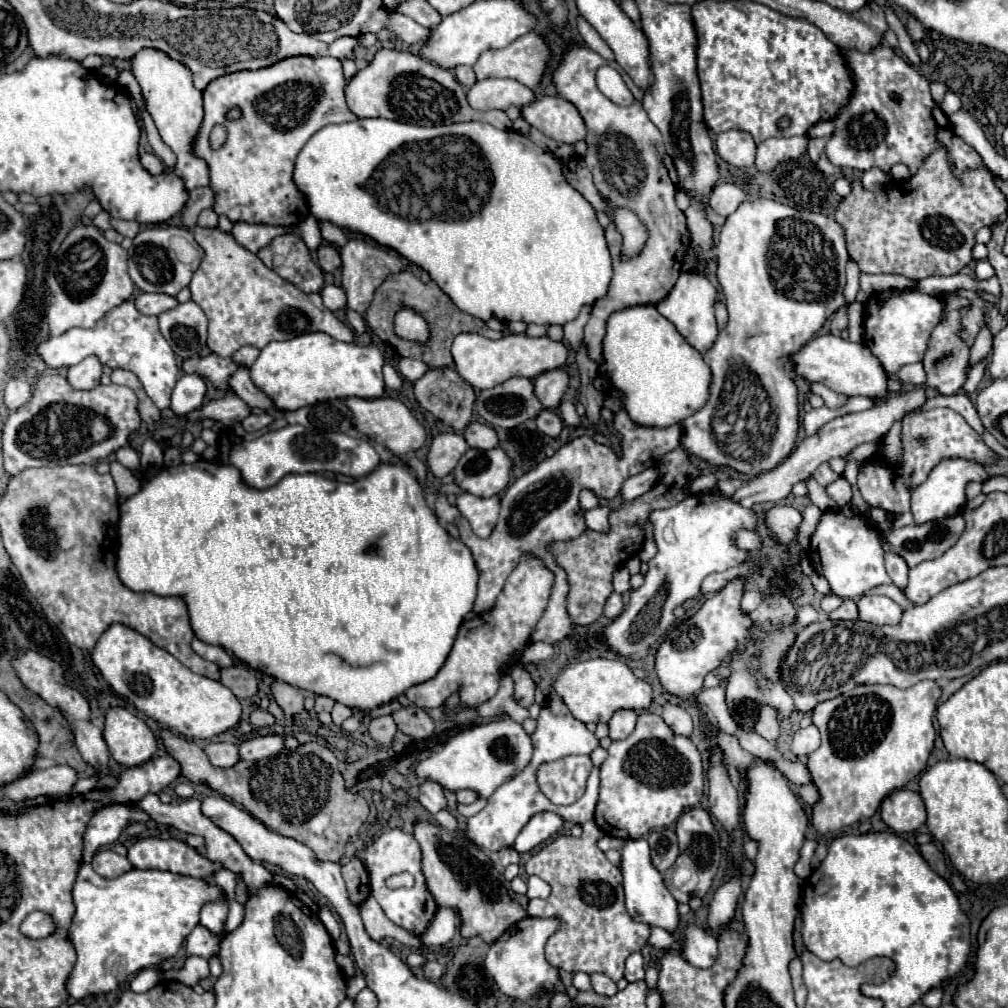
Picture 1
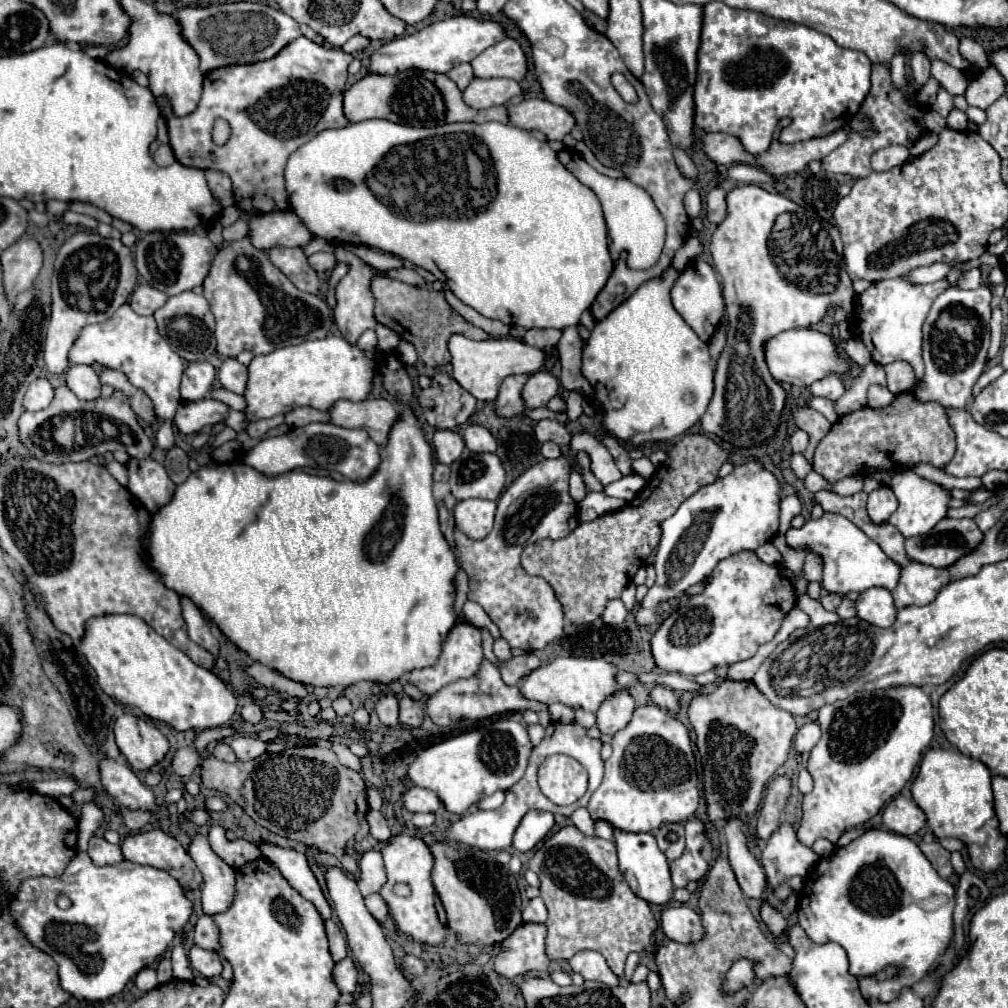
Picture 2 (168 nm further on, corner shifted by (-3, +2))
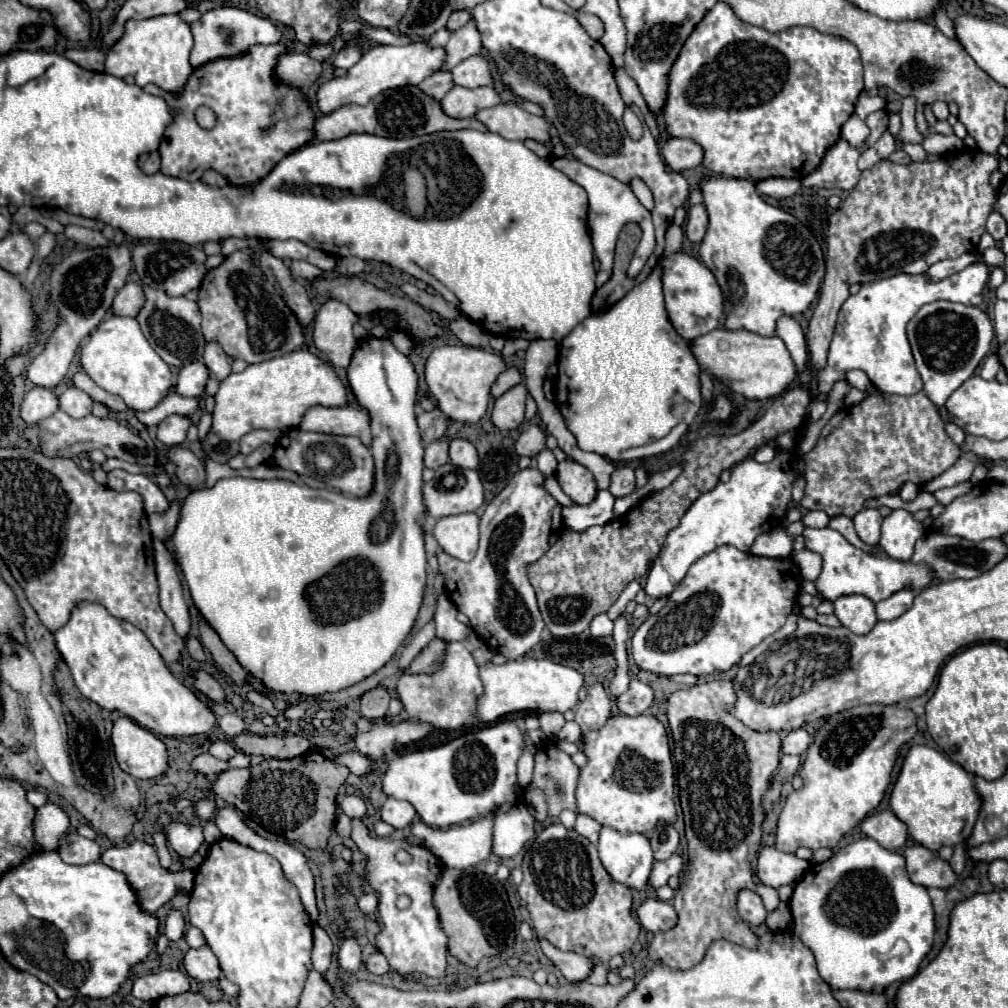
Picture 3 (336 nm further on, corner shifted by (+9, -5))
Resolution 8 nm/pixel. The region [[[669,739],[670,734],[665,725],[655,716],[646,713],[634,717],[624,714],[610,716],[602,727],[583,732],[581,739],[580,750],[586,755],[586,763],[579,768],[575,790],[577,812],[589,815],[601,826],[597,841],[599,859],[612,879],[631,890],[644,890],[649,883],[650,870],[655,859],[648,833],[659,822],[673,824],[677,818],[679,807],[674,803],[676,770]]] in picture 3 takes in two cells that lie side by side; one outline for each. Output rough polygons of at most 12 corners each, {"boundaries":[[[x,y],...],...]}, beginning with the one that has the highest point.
{"boundaries":[[[665,725],[583,732],[577,812],[622,834],[673,824]],[[604,825],[597,848],[612,879],[644,890],[655,860],[648,835]]]}

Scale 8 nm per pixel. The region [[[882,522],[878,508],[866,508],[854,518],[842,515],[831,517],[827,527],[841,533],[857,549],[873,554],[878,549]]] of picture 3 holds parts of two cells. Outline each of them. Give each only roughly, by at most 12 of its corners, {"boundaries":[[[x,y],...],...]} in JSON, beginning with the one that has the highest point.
{"boundaries":[[[866,508],[853,518],[856,534],[877,546],[883,517]],[[831,517],[827,527],[838,531],[851,545],[871,554],[866,545],[856,534],[853,518]]]}

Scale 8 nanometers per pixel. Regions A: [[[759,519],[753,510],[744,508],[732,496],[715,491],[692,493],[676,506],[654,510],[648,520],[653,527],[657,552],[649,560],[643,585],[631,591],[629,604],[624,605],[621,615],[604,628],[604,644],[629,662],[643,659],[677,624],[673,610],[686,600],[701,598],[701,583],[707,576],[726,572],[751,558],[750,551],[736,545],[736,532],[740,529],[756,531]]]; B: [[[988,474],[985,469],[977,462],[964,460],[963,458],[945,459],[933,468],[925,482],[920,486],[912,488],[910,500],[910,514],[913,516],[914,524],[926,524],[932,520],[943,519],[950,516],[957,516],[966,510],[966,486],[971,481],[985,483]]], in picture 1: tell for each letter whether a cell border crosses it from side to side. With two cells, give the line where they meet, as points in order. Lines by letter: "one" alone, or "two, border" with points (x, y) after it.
A: one
B: one

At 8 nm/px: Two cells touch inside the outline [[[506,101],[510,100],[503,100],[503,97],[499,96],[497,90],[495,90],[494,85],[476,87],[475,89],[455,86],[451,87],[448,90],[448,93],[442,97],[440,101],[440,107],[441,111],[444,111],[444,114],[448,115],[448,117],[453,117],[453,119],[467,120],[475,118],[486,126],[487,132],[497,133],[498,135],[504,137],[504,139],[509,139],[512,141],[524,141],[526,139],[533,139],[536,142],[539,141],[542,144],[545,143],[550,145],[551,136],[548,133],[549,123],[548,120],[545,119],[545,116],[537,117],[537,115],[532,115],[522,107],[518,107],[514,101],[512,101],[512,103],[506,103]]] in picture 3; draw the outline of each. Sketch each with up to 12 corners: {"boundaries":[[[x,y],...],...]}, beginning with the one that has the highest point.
{"boundaries":[[[455,86],[440,101],[453,119],[475,118],[476,112],[499,105],[495,86]],[[514,101],[477,111],[487,132],[550,145],[549,123]]]}

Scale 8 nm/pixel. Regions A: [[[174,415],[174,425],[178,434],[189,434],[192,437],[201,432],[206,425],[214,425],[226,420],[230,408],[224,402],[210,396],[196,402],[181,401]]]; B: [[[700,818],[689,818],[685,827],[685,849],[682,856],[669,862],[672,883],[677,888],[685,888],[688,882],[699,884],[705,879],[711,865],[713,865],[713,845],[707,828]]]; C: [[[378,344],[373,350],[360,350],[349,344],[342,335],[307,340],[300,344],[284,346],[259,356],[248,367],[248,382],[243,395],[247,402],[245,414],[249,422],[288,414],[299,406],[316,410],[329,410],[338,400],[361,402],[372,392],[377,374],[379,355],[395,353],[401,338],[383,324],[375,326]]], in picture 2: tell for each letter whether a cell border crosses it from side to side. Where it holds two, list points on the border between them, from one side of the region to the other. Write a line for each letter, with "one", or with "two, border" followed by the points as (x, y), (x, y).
A: one
B: one
C: one

